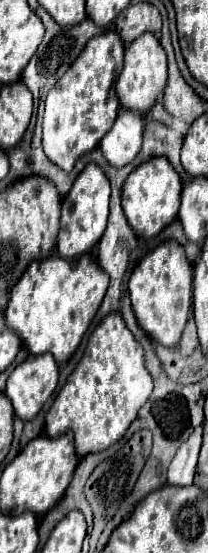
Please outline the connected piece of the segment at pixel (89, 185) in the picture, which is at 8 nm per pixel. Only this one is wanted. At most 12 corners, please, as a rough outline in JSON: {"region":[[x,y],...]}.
{"region":[[88,163],[62,199],[58,253],[88,253],[108,221],[110,183]]}

